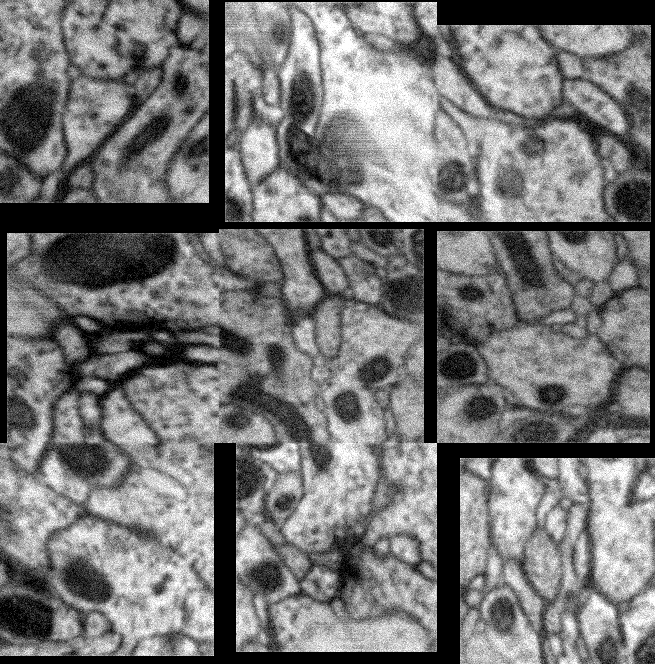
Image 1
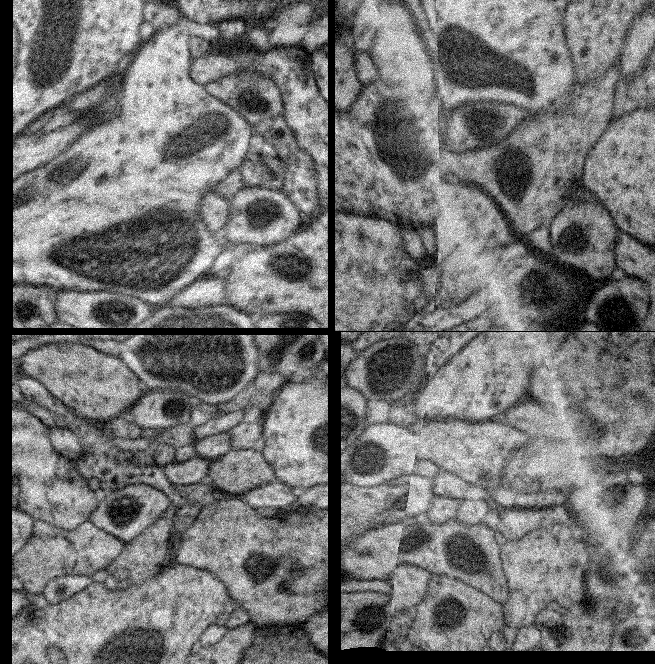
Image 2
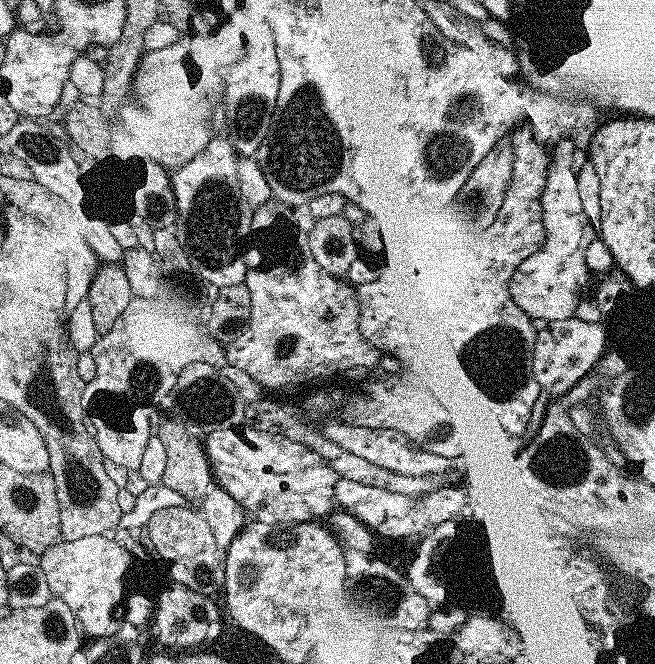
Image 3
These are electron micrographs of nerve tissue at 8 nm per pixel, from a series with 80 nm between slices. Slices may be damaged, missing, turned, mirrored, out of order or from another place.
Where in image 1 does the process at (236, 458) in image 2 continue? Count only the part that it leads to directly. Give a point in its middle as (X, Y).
(326, 318)

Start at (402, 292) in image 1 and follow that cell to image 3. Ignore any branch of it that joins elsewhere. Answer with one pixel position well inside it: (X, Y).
(180, 293)

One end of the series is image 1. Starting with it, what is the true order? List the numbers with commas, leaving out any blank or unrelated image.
1, 3, 2

